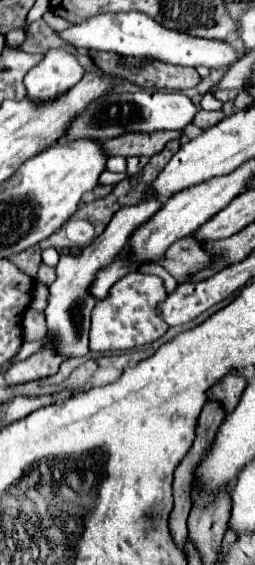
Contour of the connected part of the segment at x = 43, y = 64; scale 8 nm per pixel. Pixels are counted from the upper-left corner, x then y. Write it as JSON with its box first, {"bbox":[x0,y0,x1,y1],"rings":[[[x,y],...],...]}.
{"bbox":[25,50,84,102],"rings":[[[49,50],[45,58],[25,76],[27,96],[33,102],[51,102],[51,98],[59,98],[59,94],[75,86],[83,74],[84,69],[75,56],[65,50]]]}

